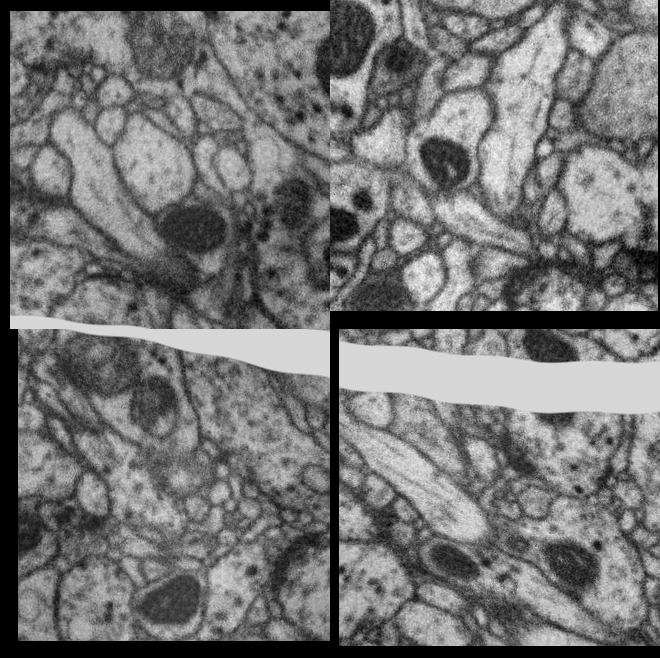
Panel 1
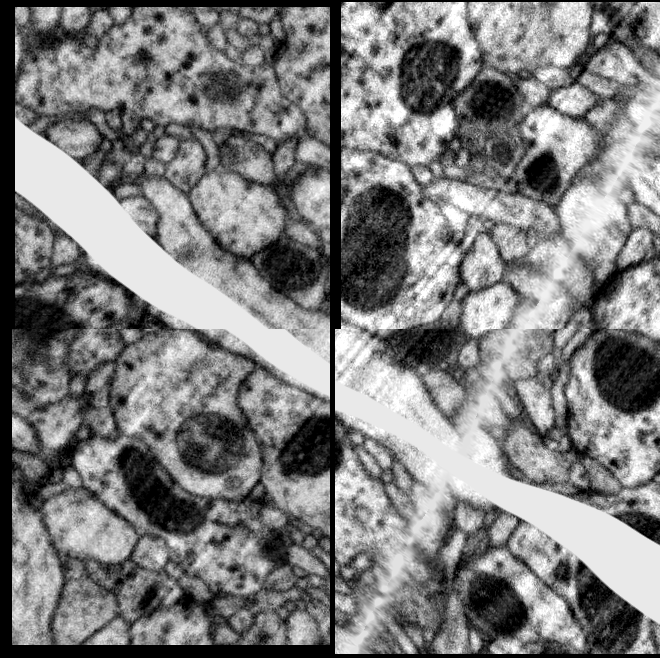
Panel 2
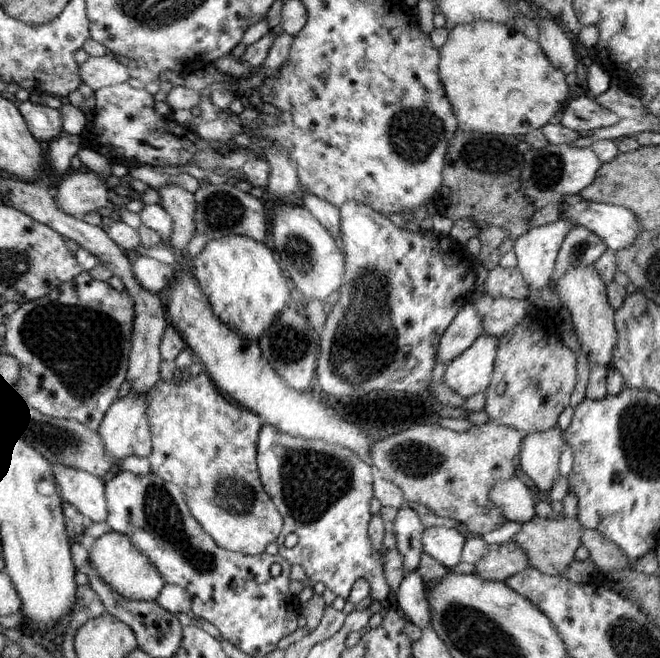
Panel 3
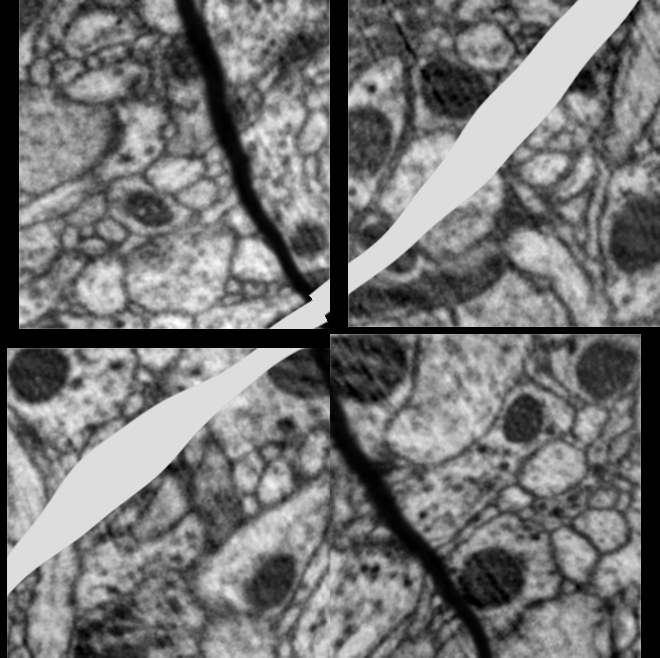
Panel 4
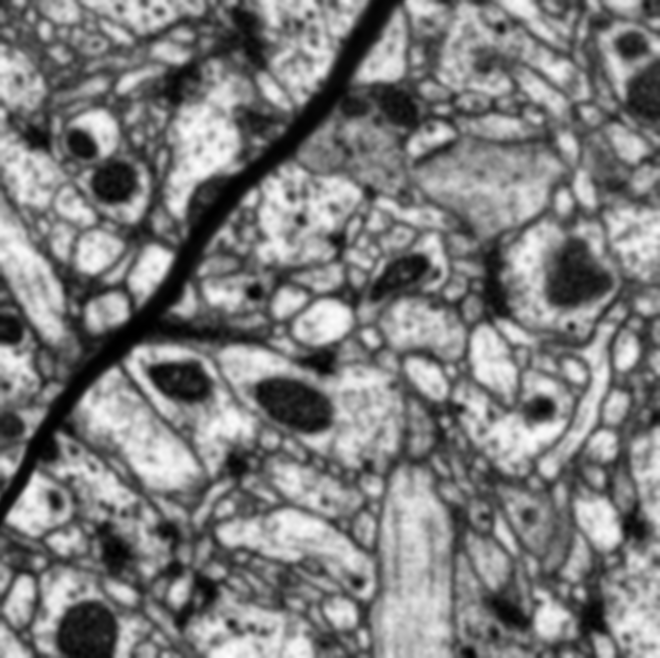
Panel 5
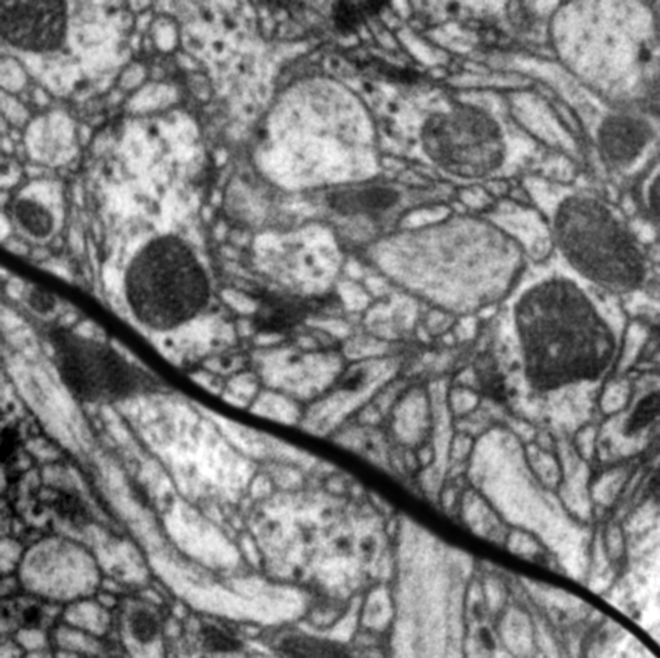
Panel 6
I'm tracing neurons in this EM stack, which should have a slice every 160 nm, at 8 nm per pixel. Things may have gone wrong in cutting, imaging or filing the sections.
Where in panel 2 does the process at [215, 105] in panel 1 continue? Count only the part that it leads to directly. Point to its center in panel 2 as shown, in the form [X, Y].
[311, 153]

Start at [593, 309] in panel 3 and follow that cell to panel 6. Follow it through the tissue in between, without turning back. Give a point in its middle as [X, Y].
[497, 465]

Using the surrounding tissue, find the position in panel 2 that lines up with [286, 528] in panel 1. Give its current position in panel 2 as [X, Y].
[347, 570]

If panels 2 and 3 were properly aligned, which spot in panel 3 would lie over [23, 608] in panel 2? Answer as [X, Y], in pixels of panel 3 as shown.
[46, 639]

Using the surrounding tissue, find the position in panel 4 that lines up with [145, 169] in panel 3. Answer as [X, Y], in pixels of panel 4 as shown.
[511, 19]

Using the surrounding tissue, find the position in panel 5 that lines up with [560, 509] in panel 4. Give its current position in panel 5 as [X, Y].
[19, 555]

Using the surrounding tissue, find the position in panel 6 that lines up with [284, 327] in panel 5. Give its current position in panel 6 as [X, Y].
[258, 407]

